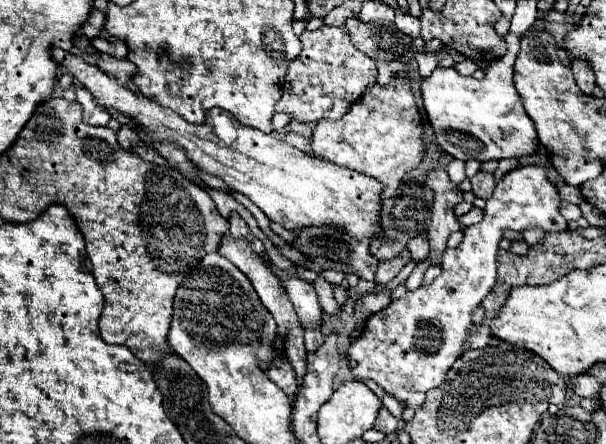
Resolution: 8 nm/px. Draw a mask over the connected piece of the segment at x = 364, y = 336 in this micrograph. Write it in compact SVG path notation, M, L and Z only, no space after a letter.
M544 164L534 166L518 166L510 170L494 188L494 194L486 200L484 218L480 224L468 226L464 230L464 240L456 248L446 248L442 254L442 274L428 286L420 286L416 290L406 292L402 298L392 300L390 306L370 316L364 326L364 332L350 344L346 356L358 364L348 366L356 380L374 380L382 386L390 396L394 396L400 404L418 410L426 400L426 392L430 388L438 388L446 380L446 372L462 356L462 348L470 336L468 328L474 324L472 314L480 308L482 300L496 282L496 264L494 258L498 254L498 244L504 238L506 230L524 232L528 228L542 228L546 232L562 232L568 228L568 222L560 214L562 198L556 186L548 180L548 168Z

